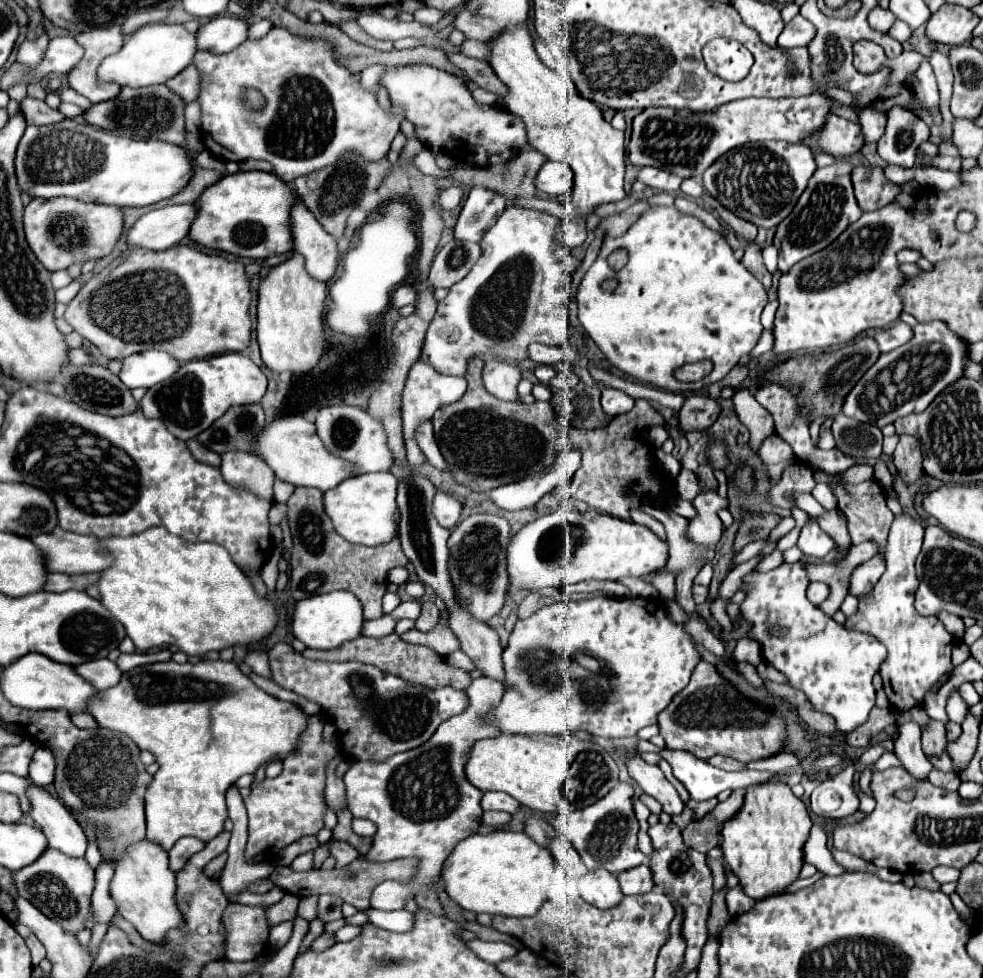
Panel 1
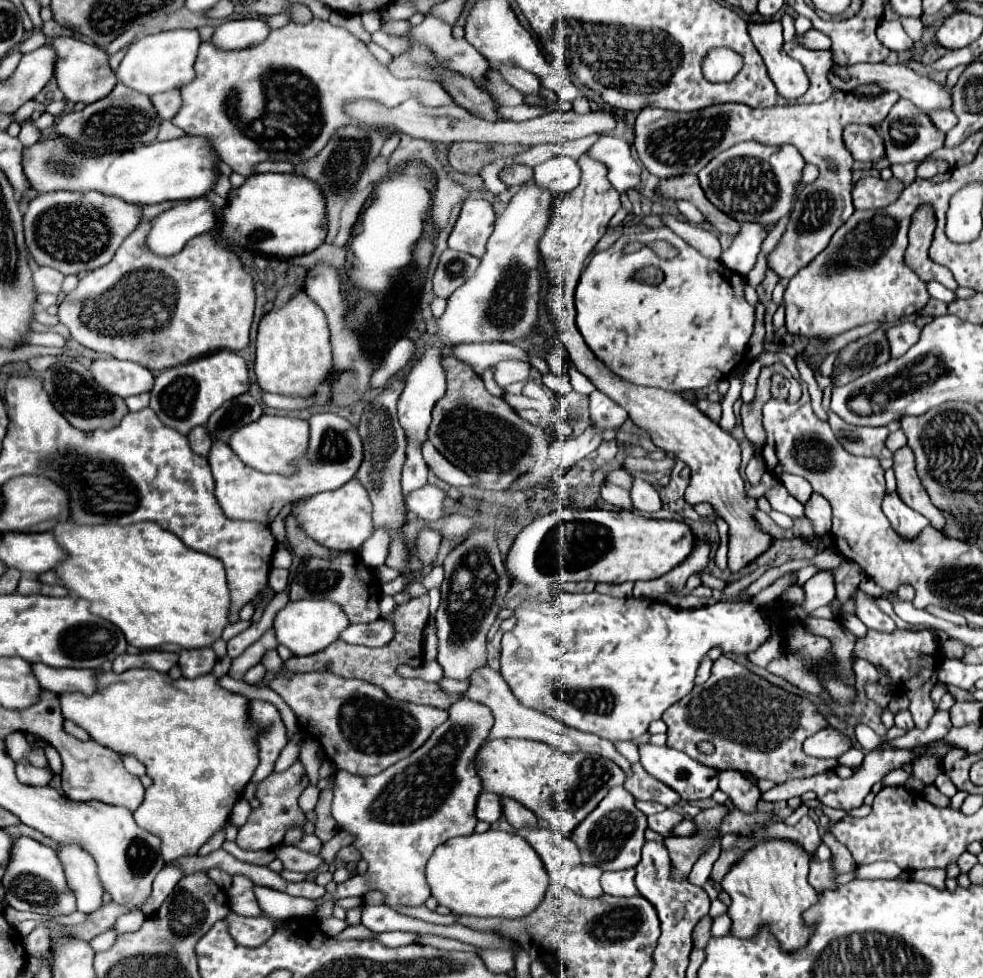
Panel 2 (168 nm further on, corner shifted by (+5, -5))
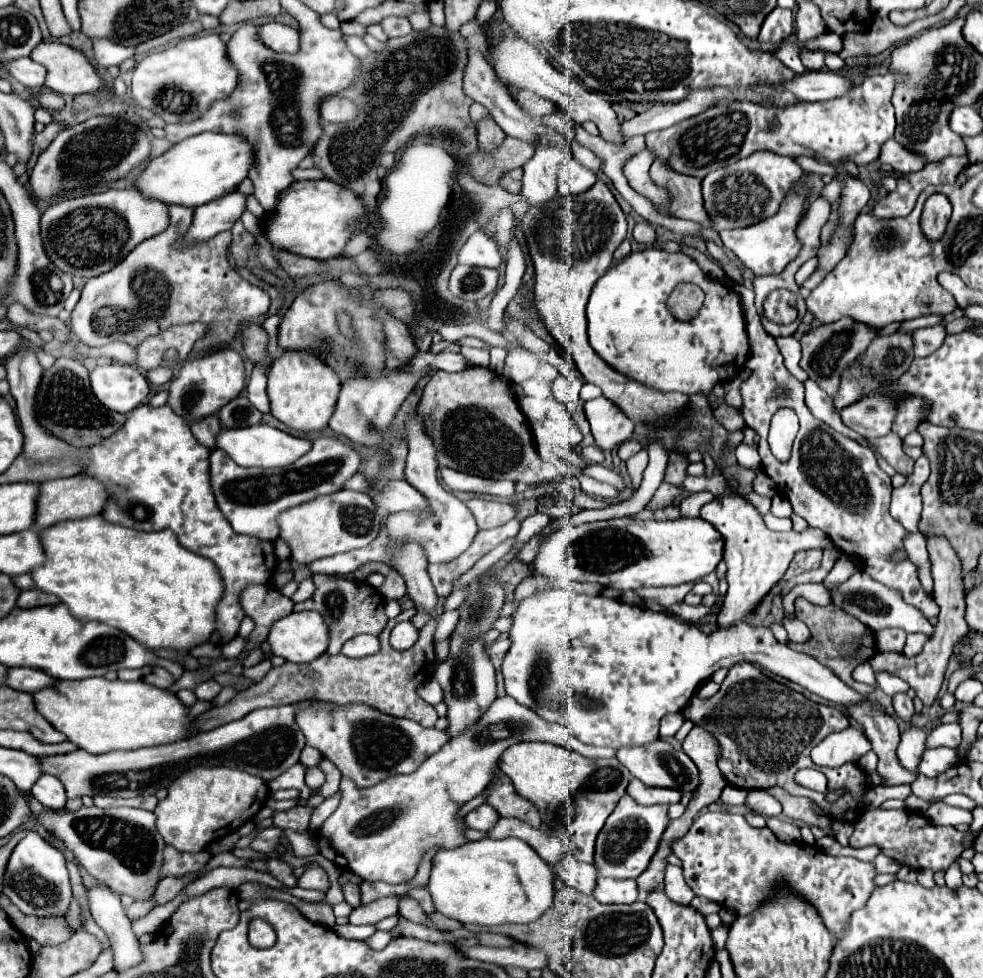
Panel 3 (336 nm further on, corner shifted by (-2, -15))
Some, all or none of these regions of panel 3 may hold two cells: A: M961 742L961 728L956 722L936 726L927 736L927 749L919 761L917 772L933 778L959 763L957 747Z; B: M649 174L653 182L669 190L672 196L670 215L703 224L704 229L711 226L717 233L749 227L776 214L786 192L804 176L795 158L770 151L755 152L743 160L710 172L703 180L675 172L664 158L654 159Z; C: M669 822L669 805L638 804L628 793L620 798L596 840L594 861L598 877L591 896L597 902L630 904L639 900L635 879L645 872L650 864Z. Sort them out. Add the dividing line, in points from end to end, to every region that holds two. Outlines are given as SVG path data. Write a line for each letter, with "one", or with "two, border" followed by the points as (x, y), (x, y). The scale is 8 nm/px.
A: two, border (927, 748), (945, 746), (956, 749)
B: two, border (701, 180), (702, 206), (711, 225)
C: two, border (598, 876), (616, 877), (634, 879)

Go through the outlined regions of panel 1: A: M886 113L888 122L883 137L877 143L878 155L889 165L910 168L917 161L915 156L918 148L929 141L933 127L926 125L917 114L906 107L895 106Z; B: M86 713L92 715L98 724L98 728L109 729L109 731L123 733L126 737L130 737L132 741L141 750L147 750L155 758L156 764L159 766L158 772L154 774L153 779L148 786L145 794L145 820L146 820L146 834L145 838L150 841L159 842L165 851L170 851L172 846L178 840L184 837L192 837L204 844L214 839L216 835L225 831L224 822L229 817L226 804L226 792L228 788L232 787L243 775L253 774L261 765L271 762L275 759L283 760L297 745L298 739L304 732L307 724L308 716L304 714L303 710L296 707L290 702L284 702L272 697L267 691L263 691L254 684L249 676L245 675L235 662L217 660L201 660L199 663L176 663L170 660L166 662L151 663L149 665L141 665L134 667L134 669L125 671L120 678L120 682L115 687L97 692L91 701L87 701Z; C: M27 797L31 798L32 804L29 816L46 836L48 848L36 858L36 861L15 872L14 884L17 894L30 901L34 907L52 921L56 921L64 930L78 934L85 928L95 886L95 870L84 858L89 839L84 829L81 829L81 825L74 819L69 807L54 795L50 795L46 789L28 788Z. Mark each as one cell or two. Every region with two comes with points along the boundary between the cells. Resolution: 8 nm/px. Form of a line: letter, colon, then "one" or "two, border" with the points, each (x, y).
A: one
B: one
C: two, border (48, 847), (60, 850), (68, 856), (83, 858)

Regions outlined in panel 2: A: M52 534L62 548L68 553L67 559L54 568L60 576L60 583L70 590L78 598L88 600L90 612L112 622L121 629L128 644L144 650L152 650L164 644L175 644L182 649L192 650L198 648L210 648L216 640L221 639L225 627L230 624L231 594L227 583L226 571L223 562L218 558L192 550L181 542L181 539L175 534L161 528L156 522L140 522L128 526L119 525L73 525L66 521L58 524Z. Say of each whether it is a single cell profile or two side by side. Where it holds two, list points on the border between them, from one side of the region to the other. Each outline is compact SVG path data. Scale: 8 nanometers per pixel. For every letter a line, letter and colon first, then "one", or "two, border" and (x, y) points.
A: one

